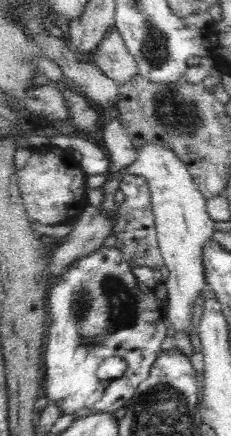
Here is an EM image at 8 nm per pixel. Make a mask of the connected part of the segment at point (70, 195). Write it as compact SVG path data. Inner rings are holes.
M50 144L33 148L31 158L17 174L24 209L31 221L51 226L70 223L88 205L87 175L80 167L78 156L73 151Z

